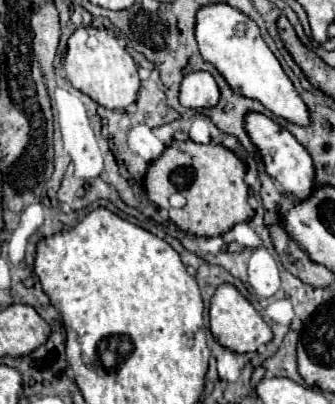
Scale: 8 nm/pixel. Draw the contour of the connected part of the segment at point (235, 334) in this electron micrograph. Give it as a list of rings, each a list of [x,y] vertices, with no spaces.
[[[221,284],[221,288],[217,288],[217,292],[211,298],[211,310],[209,310],[209,318],[211,324],[209,328],[211,334],[215,336],[215,340],[233,350],[233,352],[255,352],[259,346],[267,344],[273,338],[271,328],[265,324],[265,320],[261,318],[261,314],[237,292],[237,288],[233,284]]]

